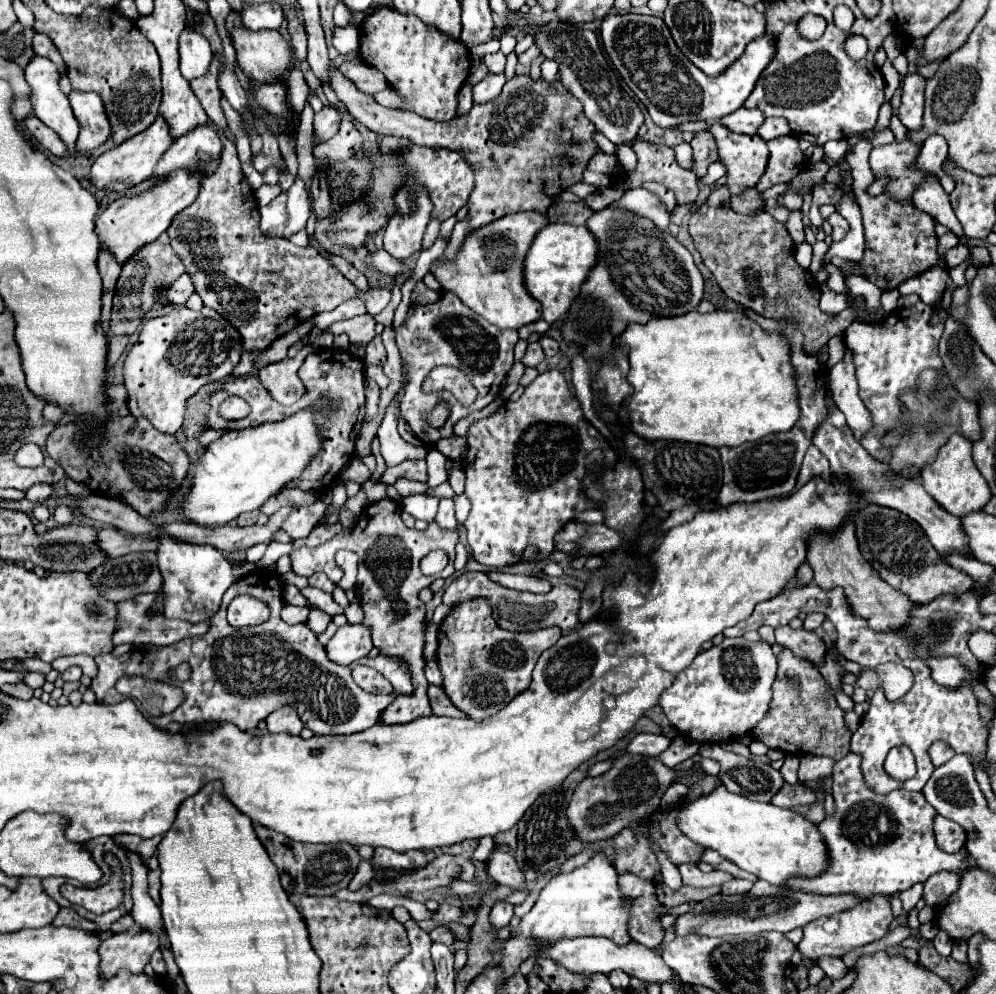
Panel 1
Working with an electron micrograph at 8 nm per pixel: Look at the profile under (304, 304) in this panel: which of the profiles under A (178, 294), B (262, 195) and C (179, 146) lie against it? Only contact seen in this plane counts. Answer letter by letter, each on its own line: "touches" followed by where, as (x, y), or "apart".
A: touches (191, 281)
B: touches (256, 199)
C: touches (218, 137)

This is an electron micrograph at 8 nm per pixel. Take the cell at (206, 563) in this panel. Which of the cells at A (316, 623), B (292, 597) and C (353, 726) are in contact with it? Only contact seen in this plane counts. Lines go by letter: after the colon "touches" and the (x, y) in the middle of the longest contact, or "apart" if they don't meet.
A: apart
B: apart
C: touches (227, 589)

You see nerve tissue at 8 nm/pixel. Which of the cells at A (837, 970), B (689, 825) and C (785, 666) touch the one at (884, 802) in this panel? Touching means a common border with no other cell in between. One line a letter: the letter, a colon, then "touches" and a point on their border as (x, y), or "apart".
A: apart
B: touches (826, 859)
C: touches (842, 757)

